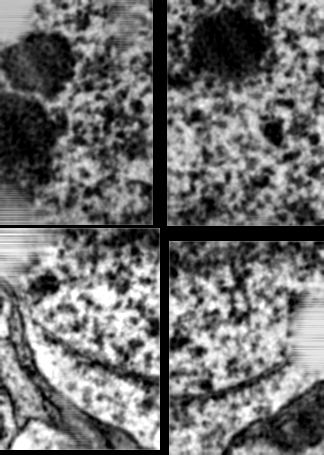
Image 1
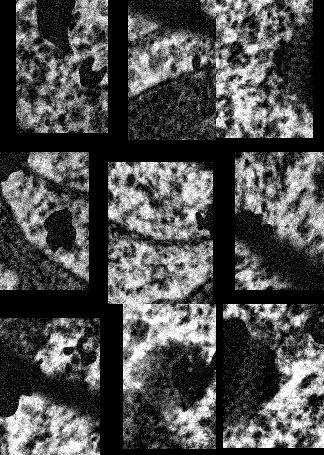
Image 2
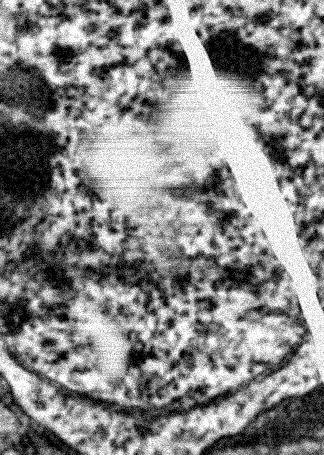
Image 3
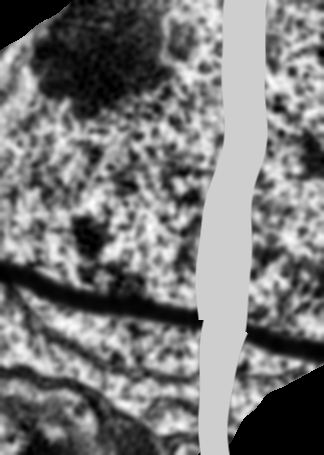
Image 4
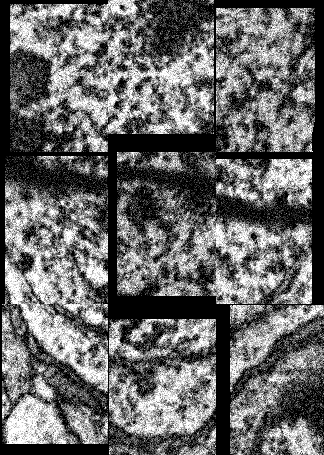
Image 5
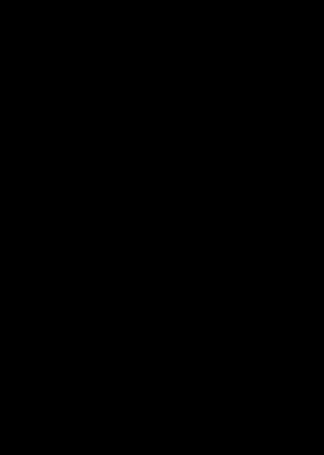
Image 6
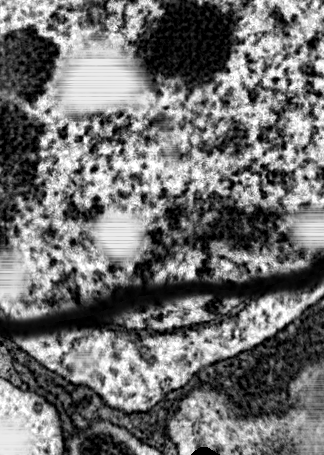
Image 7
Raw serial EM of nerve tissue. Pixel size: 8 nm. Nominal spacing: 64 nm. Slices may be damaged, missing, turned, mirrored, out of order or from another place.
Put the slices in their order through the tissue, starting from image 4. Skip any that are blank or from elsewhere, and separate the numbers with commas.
4, 5, 3, 1, 7, 2

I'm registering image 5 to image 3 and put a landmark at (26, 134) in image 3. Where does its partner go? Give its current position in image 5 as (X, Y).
(16, 134)

